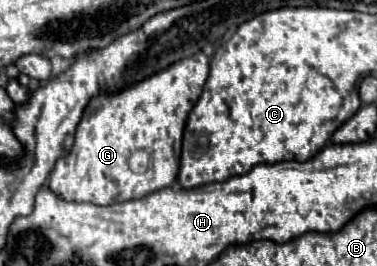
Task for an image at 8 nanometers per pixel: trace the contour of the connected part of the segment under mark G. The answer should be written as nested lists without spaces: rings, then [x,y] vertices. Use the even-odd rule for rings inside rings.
[[[197,52],[119,94],[101,94],[93,98],[77,126],[71,154],[59,158],[49,176],[49,190],[65,202],[109,206],[117,200],[139,200],[151,192],[173,186],[179,174],[187,116],[203,92],[207,74],[209,58]],[[137,150],[145,150],[151,156],[151,168],[145,174],[137,174],[129,168],[129,156]]]

